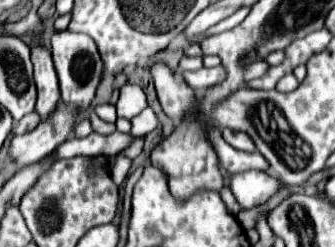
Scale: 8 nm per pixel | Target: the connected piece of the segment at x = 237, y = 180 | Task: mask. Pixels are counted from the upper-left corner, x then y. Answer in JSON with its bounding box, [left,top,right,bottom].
[230,170,280,210]

